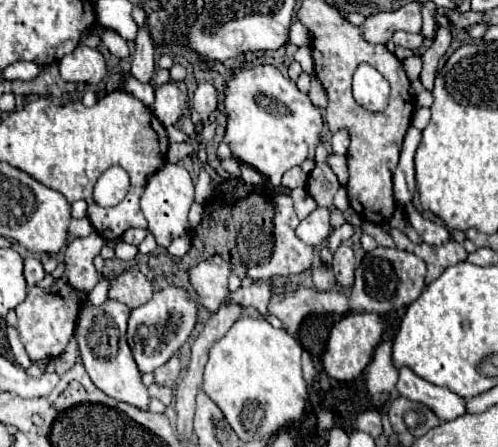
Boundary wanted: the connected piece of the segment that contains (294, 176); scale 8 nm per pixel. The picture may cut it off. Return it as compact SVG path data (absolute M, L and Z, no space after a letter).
M293 167L291 171L287 171L287 175L283 175L283 187L285 189L297 189L297 187L305 187L307 183L307 173L303 173L301 167Z

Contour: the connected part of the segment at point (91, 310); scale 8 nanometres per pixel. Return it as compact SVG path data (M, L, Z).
M105 301L101 307L85 305L79 313L77 321L77 337L79 337L79 355L83 359L83 365L91 377L91 381L109 397L129 403L141 411L149 409L149 391L141 383L141 373L137 369L137 363L131 355L131 349L125 339L127 329L127 317L129 309L119 301Z

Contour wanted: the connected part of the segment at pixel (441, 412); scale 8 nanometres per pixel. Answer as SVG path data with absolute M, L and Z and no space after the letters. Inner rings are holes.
M409 367L399 369L397 391L411 401L427 405L441 421L451 421L465 415L465 401L459 395L445 387L431 385L429 381L415 375Z

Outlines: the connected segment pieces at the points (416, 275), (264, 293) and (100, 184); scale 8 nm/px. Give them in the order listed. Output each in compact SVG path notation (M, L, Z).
M377 247L371 253L367 253L357 269L355 275L355 283L351 289L351 311L355 313L389 313L393 309L401 309L407 307L409 303L413 303L425 285L425 273L427 267L423 263L423 259L419 259L413 253L407 251L399 251L399 249L387 249L387 247Z
M257 281L245 289L239 289L235 293L231 293L231 299L227 299L227 303L243 303L247 307L253 307L257 311L261 311L263 315L269 315L269 299L273 295L273 283L263 283L263 281Z
M109 167L95 183L93 199L101 207L115 207L129 191L129 175L121 167Z

